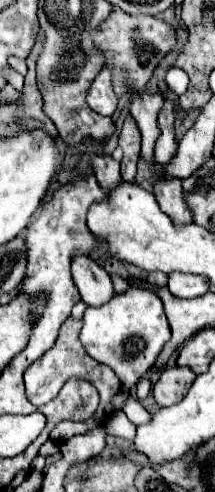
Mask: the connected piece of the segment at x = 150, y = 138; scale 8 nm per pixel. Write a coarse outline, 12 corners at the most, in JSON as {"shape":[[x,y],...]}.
{"shape":[[162,95],[138,97],[130,113],[142,133],[142,159],[154,165]]}

